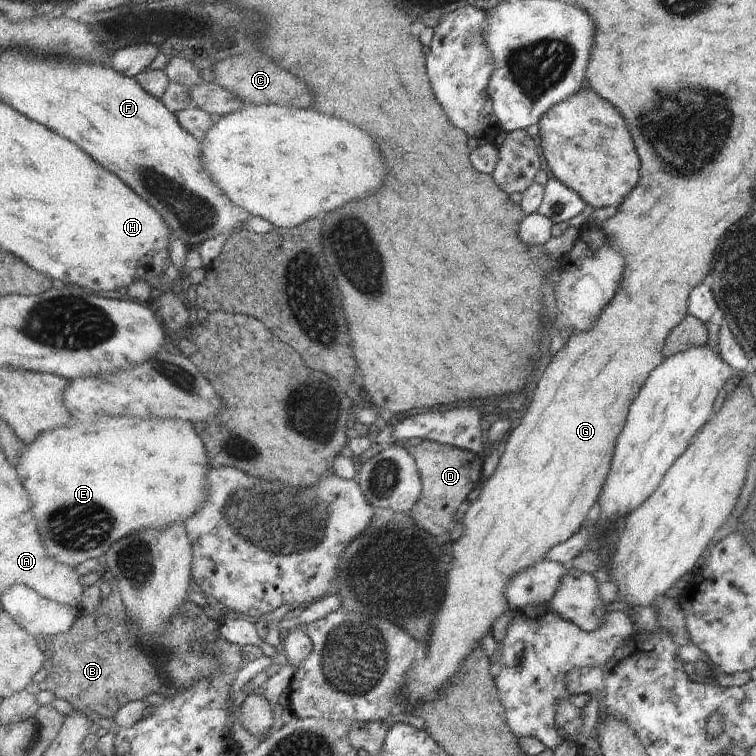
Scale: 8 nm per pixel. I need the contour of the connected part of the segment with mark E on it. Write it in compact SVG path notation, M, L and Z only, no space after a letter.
M106 416L94 423L84 423L76 420L75 423L69 424L67 427L45 431L35 439L35 442L26 445L26 449L20 456L20 465L17 470L20 472L25 488L32 498L32 509L40 526L38 531L50 555L56 561L75 567L83 564L89 558L99 558L99 556L105 555L113 546L113 543L126 536L135 535L145 529L164 529L174 524L181 525L186 520L191 519L192 516L195 516L204 507L209 496L208 472L211 464L208 458L205 444L203 444L201 438L197 438L197 432L195 432L191 422L185 422L185 420L181 419L140 419L124 416Z

